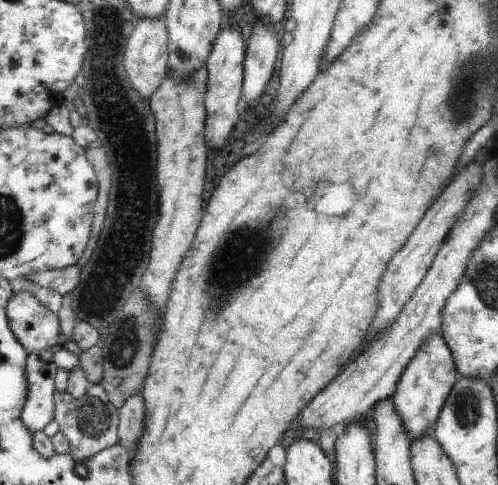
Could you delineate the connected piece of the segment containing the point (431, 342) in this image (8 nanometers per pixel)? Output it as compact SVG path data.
M441 334L426 338L425 344L414 354L408 366L404 369L400 382L395 387L394 408L398 410L398 416L402 418L402 426L411 440L418 440L426 434L432 434L434 422L457 381L458 372L452 360L451 350L444 342Z

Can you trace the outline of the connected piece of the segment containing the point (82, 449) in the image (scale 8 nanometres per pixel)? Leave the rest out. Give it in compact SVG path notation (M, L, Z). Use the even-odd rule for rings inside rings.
M93 384L88 395L76 398L70 392L57 390L57 422L60 430L68 436L71 453L80 462L89 461L104 450L121 443L121 409L109 397L103 384Z

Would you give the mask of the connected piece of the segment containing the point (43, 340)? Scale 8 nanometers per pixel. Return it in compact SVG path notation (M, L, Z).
M17 292L10 300L9 317L14 334L30 355L58 349L63 333L60 318L42 303L36 292Z

